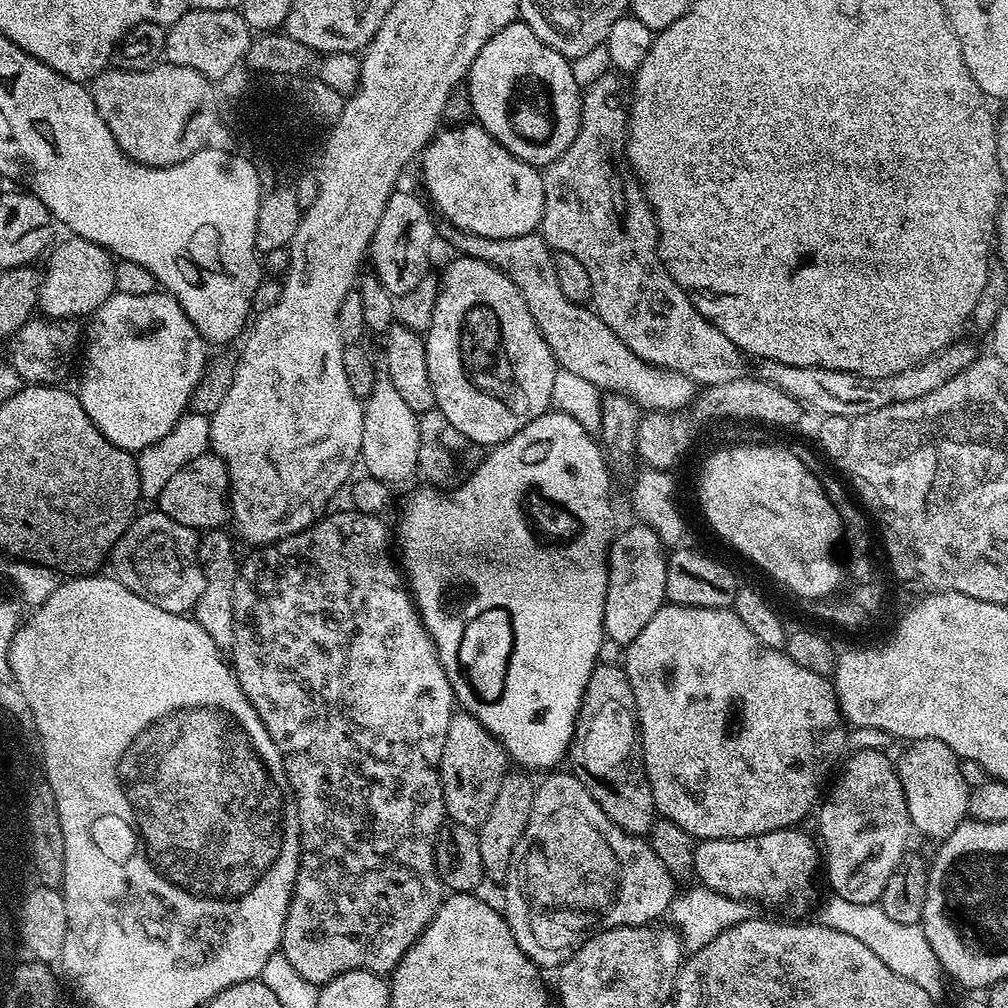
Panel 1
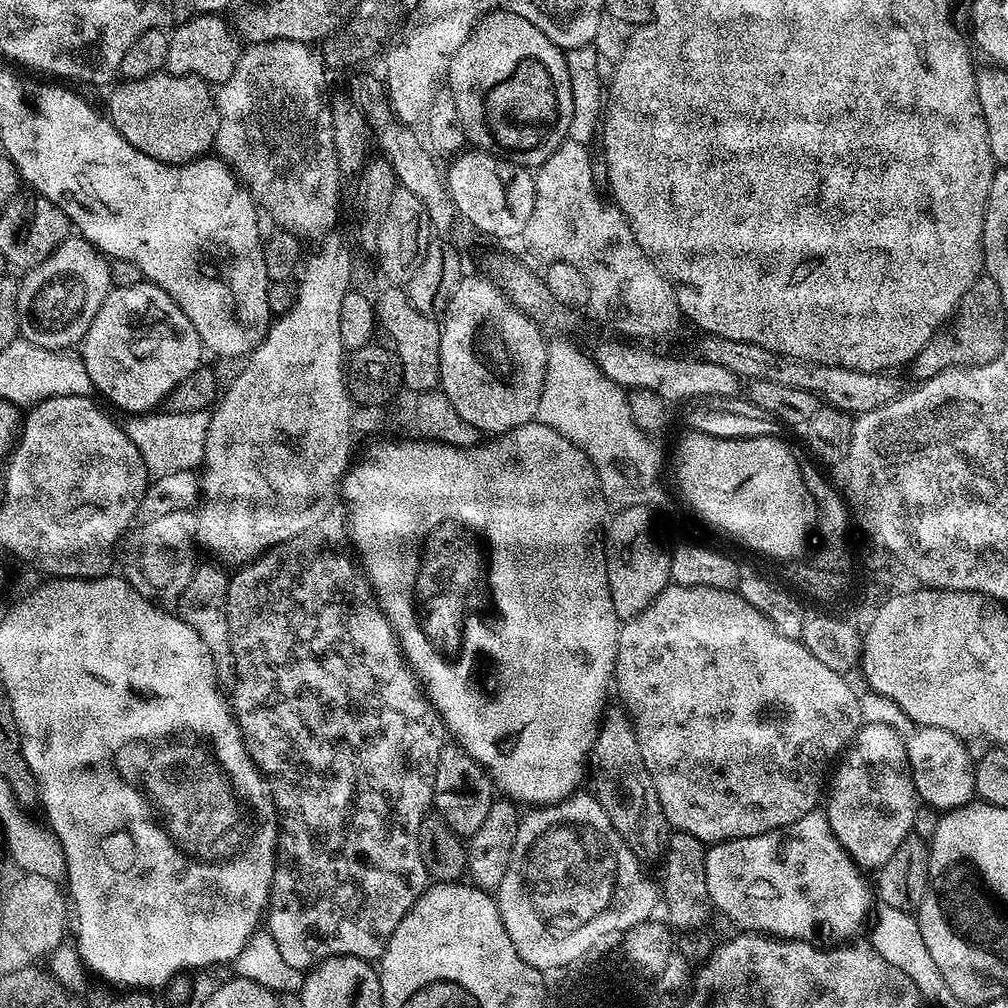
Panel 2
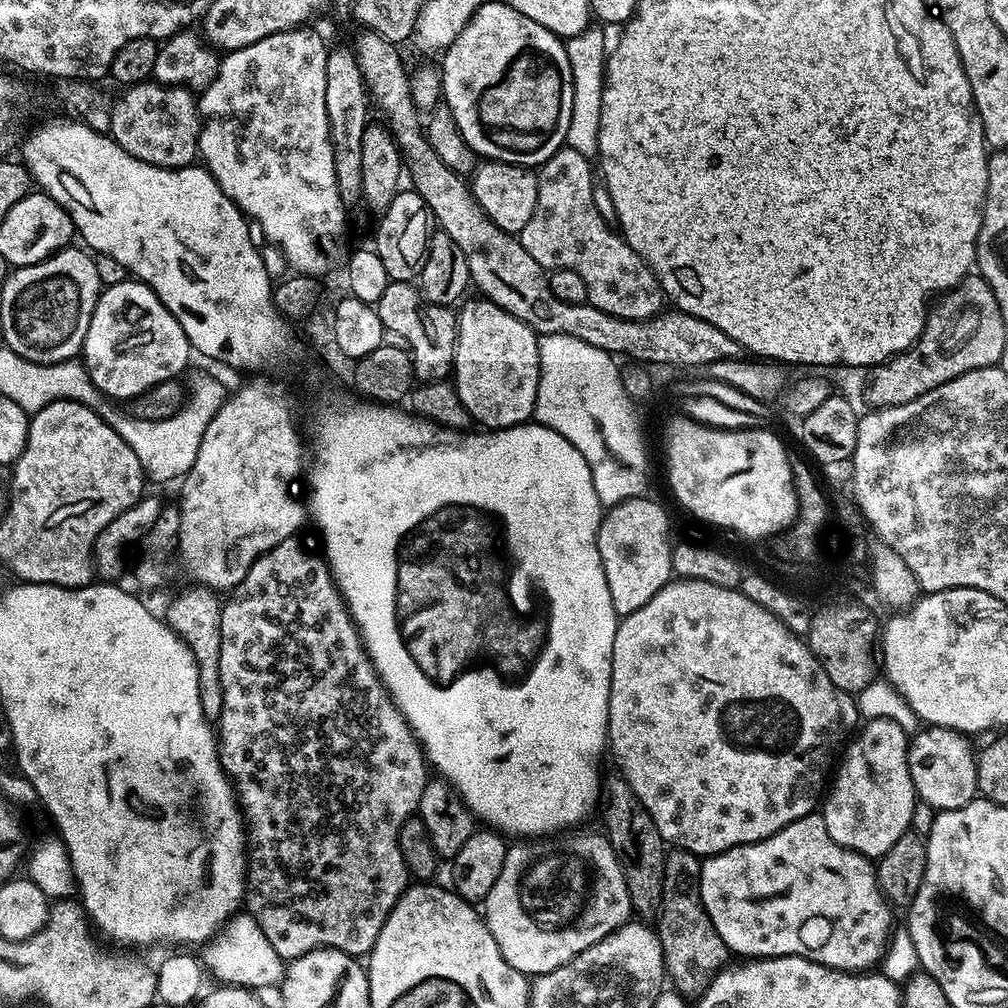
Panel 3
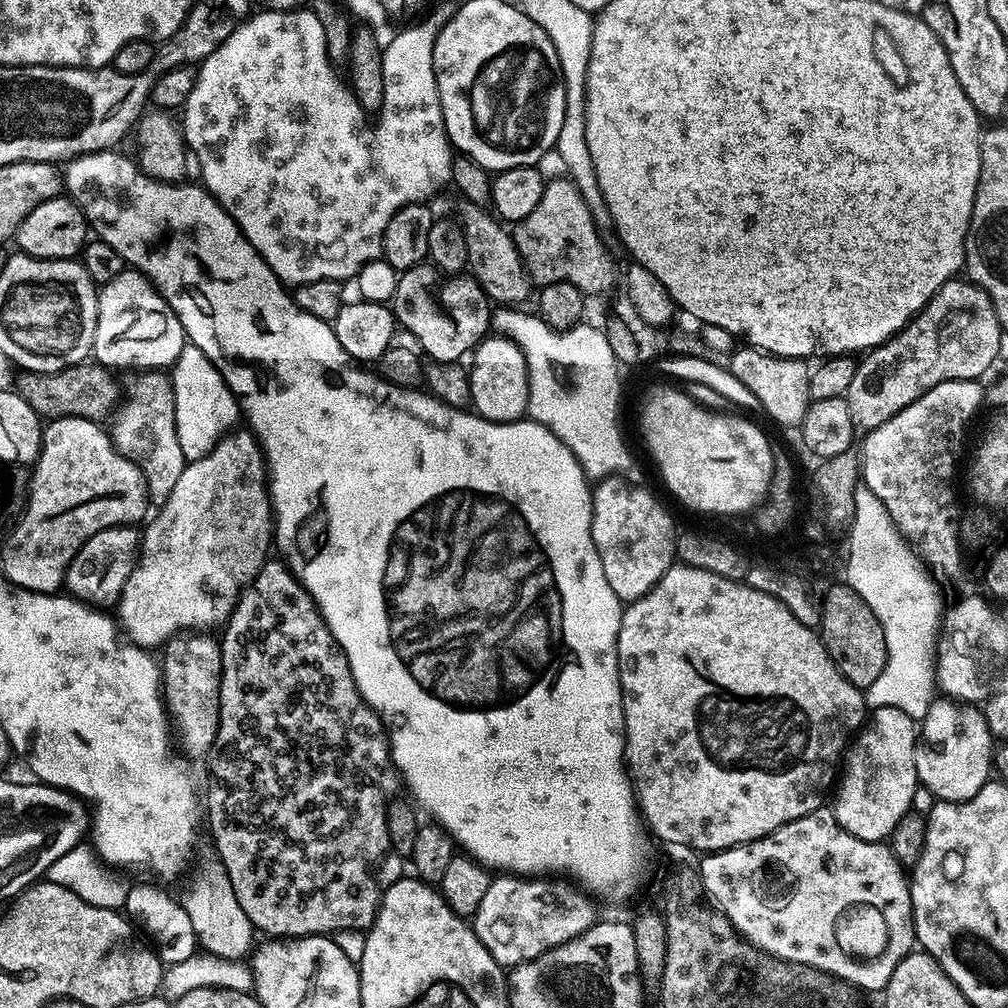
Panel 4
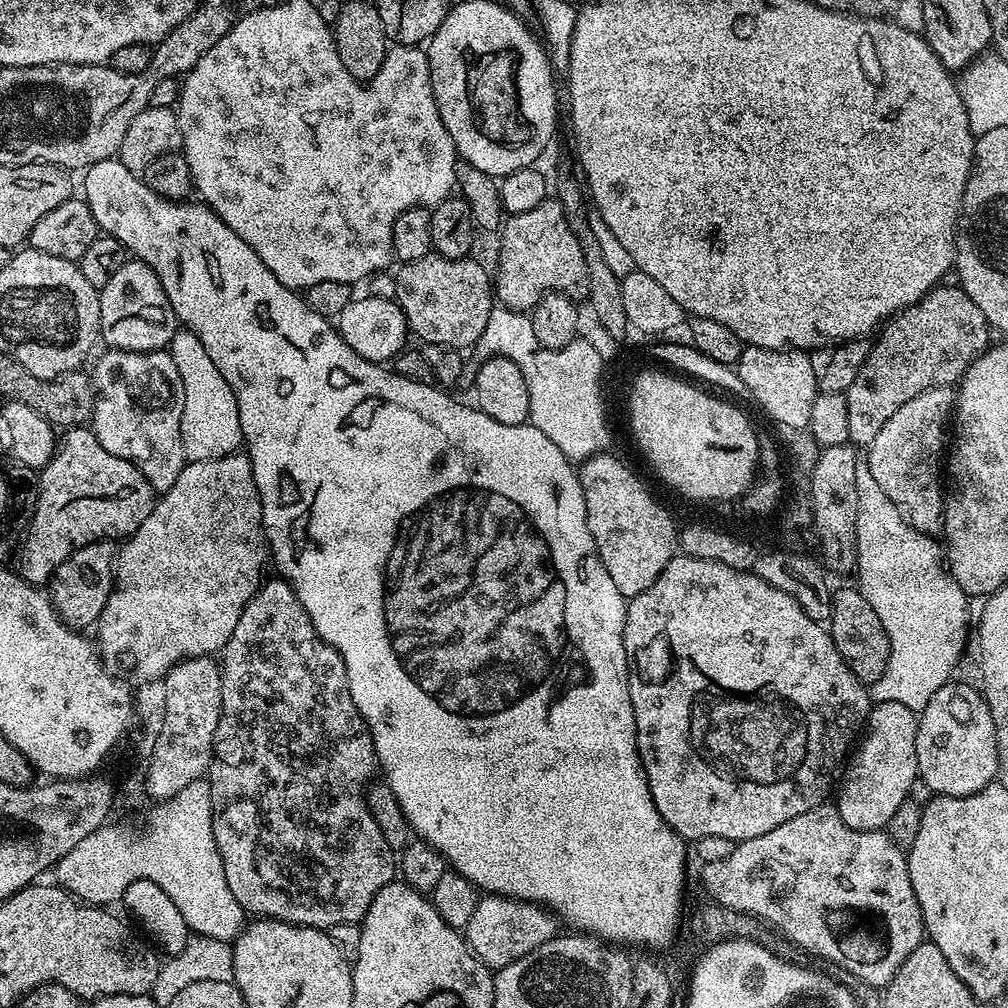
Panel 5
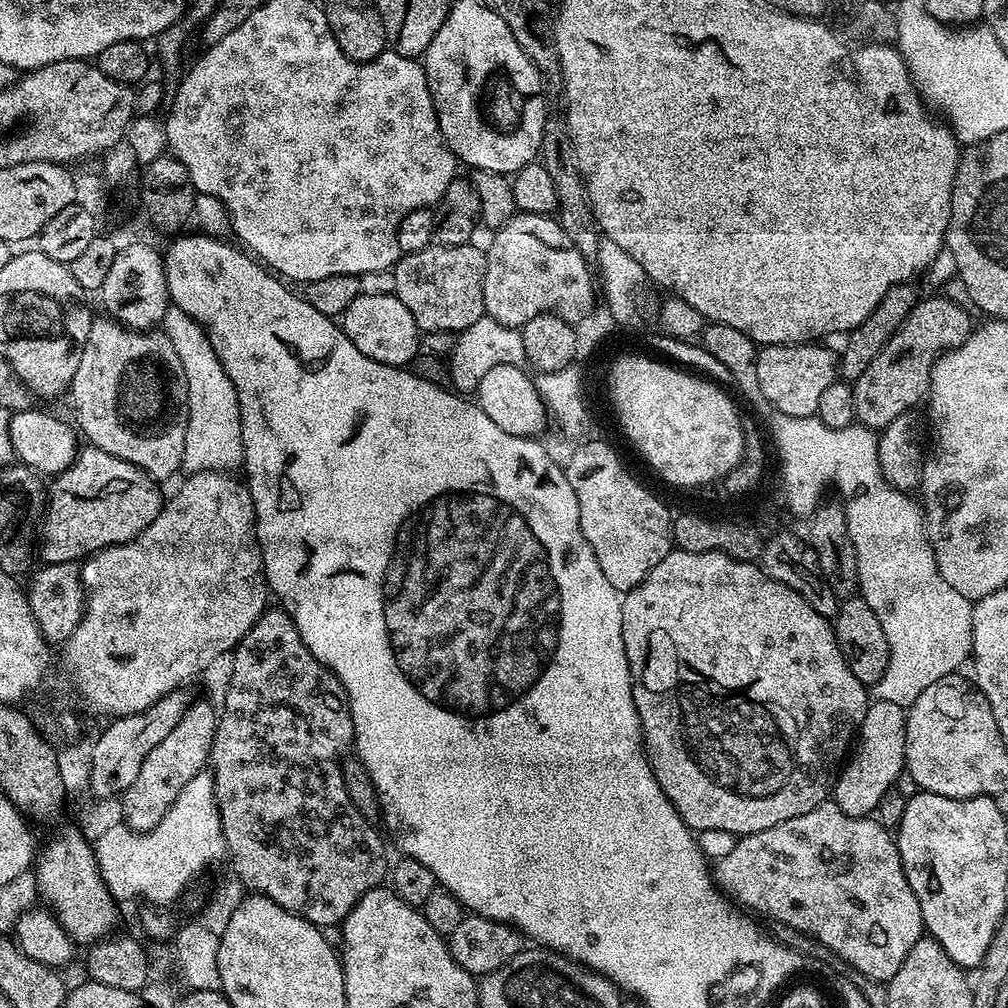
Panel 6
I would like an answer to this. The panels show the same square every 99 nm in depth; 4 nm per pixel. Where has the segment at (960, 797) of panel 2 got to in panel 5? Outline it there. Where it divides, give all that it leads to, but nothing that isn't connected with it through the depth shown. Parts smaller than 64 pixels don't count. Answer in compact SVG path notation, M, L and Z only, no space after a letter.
M944 684L926 702L926 706L919 709L916 722L916 770L919 779L929 788L929 793L941 796L969 796L982 790L987 784L997 779L996 767L1000 764L1001 749L996 741L996 728L991 718L987 702L980 692L971 684Z

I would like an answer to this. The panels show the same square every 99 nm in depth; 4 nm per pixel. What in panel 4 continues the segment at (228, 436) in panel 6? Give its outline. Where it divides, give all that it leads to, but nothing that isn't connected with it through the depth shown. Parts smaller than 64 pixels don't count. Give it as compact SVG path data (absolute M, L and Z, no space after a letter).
M185 343L170 369L170 375L170 383L174 390L178 446L182 448L185 461L191 462L210 454L216 441L237 427L236 419L239 421L242 413L236 395L232 393L230 386L226 386L214 362L210 362L210 358L206 358L206 354L198 350L198 346Z

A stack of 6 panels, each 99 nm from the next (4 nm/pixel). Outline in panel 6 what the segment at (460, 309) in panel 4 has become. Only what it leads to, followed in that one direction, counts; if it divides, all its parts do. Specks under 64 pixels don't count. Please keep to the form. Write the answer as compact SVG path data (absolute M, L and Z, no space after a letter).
M433 242L422 250L401 255L391 269L391 291L402 302L402 306L406 306L406 310L410 310L421 333L451 332L459 334L465 332L470 326L474 326L474 322L478 322L478 318L486 315L484 311L484 279L486 278L488 257L483 247L475 248L474 245L475 243L472 242L458 246Z

